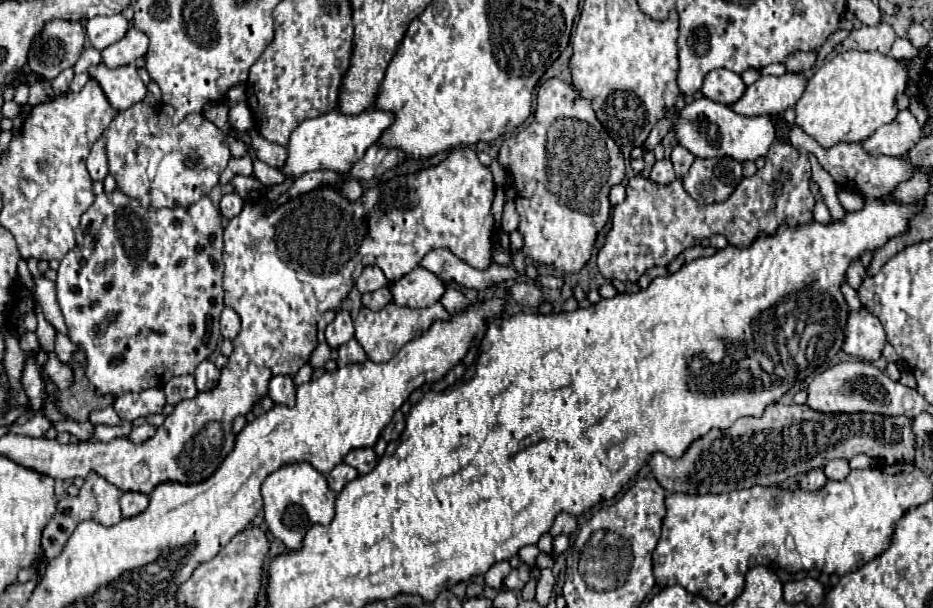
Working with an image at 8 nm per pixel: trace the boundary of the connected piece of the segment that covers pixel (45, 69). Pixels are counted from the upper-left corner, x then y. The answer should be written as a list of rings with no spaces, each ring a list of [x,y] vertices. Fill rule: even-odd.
[[[54,19],[42,27],[30,45],[28,67],[44,79],[56,79],[64,69],[72,67],[84,49],[84,27],[80,23]]]

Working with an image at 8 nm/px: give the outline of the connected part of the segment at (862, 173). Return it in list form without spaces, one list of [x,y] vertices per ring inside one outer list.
[[[790,125],[790,143],[798,149],[814,153],[818,157],[818,163],[834,177],[838,187],[848,189],[848,191],[856,191],[866,199],[876,199],[878,195],[888,195],[890,187],[896,187],[898,183],[910,179],[914,173],[914,167],[906,159],[884,157],[884,155],[874,157],[874,155],[868,155],[862,149],[862,145],[858,145],[858,143],[838,143],[830,149],[824,149],[814,139],[810,139],[798,125]]]

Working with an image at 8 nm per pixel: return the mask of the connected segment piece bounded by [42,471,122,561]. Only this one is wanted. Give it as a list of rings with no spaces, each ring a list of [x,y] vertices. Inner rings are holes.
[[[90,471],[90,475],[84,479],[84,485],[80,487],[80,493],[78,493],[76,497],[66,495],[66,497],[62,497],[62,499],[58,501],[58,509],[56,509],[54,517],[50,519],[50,523],[46,525],[44,533],[42,533],[42,551],[44,551],[44,555],[46,555],[46,561],[52,559],[52,557],[56,557],[56,555],[62,551],[66,539],[72,535],[72,531],[74,531],[82,521],[92,519],[92,521],[102,523],[102,525],[106,525],[106,527],[118,523],[118,521],[122,519],[120,507],[118,507],[120,495],[122,495],[122,491],[120,491],[118,487],[114,487],[112,483],[108,483],[106,479],[102,479],[98,473]]]

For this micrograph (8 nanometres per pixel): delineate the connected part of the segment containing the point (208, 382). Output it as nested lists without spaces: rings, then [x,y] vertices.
[[[202,361],[196,371],[194,371],[194,377],[196,377],[196,387],[198,391],[210,391],[218,385],[218,379],[220,379],[220,371],[216,369],[216,365],[212,361]]]

